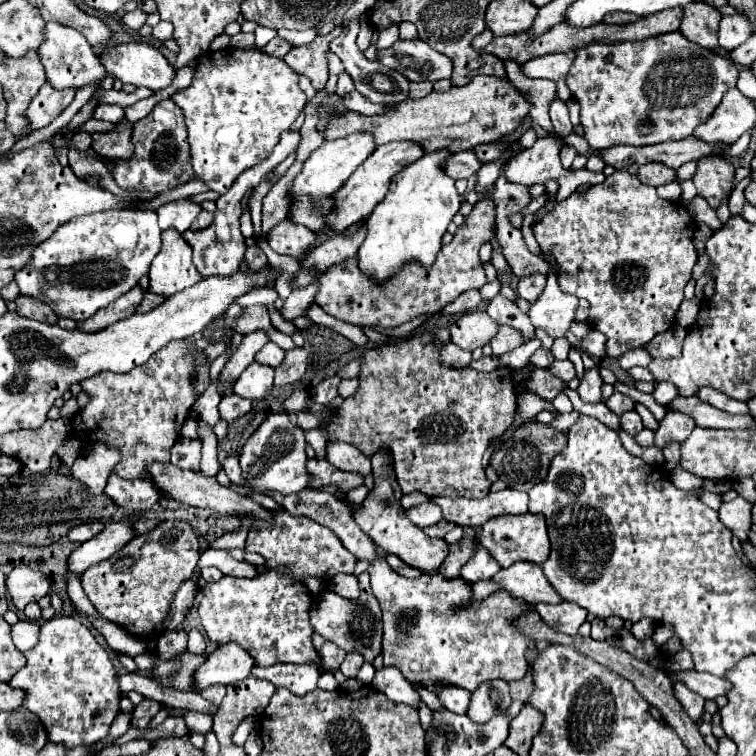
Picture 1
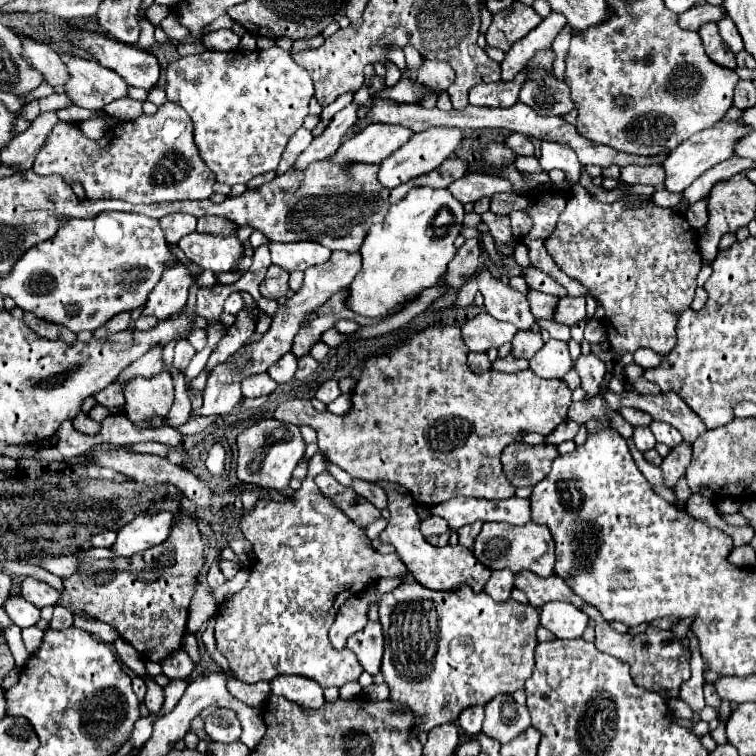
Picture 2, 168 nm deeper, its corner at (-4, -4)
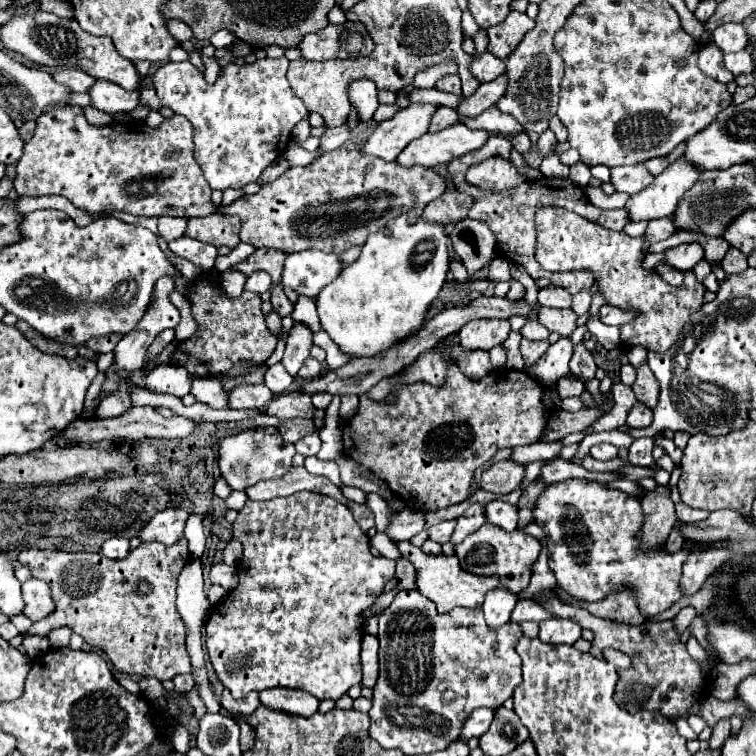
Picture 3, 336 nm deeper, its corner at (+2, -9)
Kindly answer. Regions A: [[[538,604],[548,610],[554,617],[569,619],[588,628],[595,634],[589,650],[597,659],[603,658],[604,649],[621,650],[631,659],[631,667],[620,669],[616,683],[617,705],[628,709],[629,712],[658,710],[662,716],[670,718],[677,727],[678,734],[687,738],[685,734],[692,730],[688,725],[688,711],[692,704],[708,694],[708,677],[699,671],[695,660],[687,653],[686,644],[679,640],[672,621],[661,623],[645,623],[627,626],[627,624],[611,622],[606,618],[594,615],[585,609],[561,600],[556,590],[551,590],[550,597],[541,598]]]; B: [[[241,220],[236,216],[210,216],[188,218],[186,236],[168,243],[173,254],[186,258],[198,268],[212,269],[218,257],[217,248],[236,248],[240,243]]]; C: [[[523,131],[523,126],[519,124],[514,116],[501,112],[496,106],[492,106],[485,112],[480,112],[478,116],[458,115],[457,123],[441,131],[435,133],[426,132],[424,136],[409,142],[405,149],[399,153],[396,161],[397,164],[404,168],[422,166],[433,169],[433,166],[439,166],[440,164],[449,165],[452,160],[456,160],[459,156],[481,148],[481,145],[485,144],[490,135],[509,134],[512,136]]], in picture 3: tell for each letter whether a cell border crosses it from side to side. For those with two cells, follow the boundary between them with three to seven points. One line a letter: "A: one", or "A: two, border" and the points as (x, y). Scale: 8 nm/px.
A: one
B: two, border (186, 236), (188, 235), (200, 241), (211, 243), (216, 248)
C: two, border (457, 123), (463, 123), (467, 127), (484, 130), (489, 135)

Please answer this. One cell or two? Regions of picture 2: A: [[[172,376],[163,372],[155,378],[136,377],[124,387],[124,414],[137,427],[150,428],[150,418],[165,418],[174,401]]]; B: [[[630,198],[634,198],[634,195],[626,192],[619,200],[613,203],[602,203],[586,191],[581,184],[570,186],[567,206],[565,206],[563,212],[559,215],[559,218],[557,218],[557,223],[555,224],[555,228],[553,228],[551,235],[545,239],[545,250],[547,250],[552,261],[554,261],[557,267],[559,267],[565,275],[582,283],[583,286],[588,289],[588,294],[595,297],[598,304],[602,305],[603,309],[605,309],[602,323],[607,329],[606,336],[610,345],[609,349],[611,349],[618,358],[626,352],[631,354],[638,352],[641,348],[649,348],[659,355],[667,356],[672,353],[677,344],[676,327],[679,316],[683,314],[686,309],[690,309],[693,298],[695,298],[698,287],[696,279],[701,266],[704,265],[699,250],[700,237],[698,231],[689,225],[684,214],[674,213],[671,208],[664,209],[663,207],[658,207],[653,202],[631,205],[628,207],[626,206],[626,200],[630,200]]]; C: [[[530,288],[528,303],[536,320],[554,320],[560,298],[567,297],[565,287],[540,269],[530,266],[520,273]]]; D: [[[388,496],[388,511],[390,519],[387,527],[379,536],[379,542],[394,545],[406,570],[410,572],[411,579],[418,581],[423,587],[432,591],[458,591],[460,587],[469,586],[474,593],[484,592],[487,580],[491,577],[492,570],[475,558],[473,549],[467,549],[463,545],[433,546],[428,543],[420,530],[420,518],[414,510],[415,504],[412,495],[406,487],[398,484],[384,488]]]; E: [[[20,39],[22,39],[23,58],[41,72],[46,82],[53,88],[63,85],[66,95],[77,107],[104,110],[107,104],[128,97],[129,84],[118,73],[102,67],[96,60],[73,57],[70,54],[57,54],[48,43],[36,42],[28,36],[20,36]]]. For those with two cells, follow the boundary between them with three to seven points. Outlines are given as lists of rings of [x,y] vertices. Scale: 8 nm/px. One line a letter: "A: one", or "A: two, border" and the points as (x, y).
A: one
B: one
C: two, border (530, 290), (536, 289), (559, 298)
D: one
E: two, border (60, 54), (68, 76), (64, 86)

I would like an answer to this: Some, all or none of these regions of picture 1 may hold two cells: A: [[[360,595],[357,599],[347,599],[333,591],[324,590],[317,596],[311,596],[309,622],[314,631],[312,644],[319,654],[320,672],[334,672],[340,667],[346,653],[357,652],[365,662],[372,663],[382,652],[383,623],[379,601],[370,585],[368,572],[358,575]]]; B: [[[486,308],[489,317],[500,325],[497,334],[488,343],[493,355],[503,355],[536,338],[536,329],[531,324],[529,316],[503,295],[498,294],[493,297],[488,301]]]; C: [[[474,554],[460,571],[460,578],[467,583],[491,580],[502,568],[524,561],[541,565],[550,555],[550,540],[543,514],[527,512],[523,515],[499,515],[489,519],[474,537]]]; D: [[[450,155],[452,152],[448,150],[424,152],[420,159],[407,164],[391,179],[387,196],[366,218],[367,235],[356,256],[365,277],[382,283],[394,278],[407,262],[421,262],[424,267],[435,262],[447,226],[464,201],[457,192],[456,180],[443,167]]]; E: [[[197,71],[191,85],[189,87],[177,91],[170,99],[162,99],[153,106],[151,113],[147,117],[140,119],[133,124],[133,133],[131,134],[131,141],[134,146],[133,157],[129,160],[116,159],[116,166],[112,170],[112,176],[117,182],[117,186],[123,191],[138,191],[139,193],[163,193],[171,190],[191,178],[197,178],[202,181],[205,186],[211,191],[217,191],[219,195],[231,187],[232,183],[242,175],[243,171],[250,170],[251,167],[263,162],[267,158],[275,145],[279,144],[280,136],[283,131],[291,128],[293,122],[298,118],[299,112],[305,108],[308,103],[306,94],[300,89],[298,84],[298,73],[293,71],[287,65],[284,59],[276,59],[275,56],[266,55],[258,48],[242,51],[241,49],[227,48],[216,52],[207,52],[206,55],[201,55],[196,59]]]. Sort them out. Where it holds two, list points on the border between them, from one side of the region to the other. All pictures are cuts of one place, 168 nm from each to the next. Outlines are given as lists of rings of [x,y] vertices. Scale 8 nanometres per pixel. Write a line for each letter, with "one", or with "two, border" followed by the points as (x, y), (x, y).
A: two, border (314, 633), (317, 632), (324, 639), (346, 652)
B: two, border (500, 326), (509, 325), (514, 328), (524, 342)
C: two, border (478, 536), (477, 539), (501, 568)
D: one
E: two, border (170, 99), (180, 109), (187, 129), (189, 161), (194, 177)

